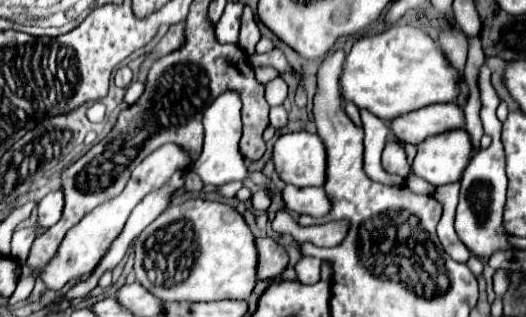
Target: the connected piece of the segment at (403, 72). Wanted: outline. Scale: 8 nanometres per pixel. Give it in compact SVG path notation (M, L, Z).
M400 19L397 25L383 33L355 41L343 63L339 87L345 101L389 121L433 103L455 101L457 81L457 73L429 33L417 25L409 25L406 19Z

